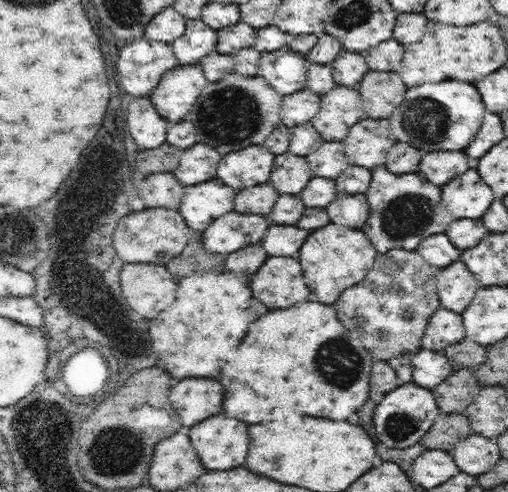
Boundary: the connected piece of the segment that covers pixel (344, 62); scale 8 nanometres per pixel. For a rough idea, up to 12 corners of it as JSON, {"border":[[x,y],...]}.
{"border":[[342,49],[331,65],[334,82],[357,87],[369,70],[361,54]]}

